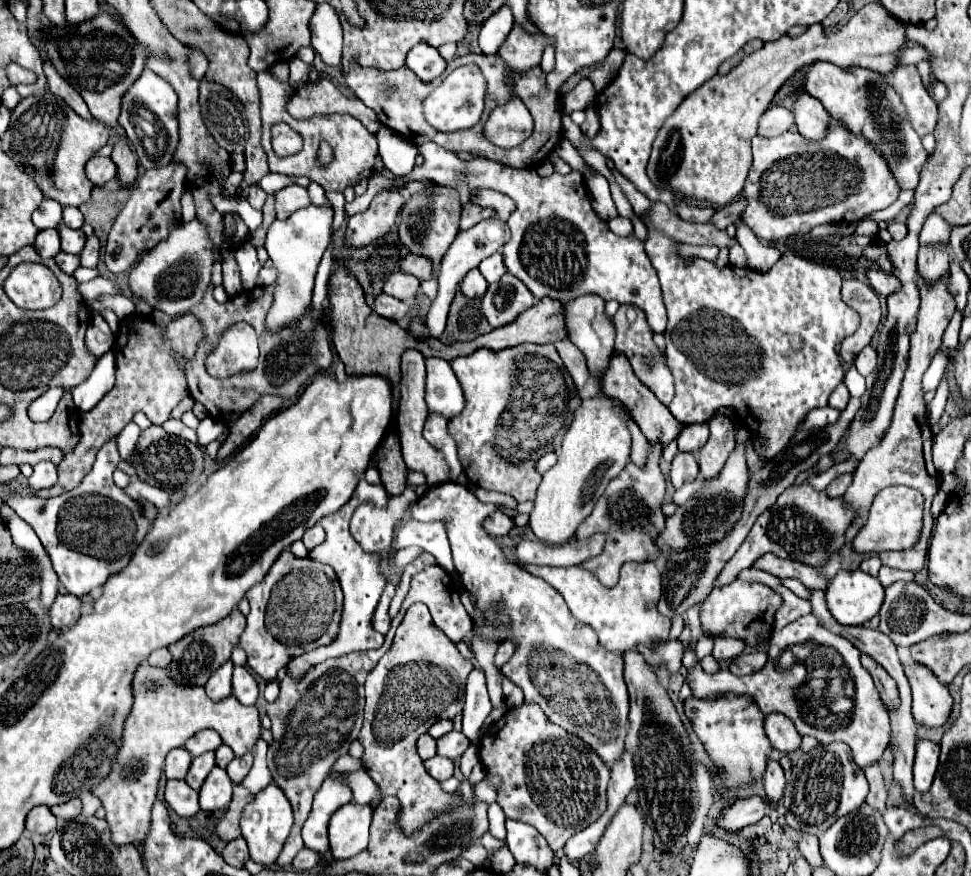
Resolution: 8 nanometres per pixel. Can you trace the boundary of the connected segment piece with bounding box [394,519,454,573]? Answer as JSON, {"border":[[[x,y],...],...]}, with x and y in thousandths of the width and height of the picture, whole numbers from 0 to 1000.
{"border":[[[428,592],[418,595],[412,604],[408,604],[408,620],[412,624],[435,624],[437,629],[445,631],[451,640],[453,647],[457,647],[461,654],[468,654],[468,643],[465,643],[465,631],[463,631],[463,620],[459,613],[459,604],[455,595],[447,597],[433,597]]]}

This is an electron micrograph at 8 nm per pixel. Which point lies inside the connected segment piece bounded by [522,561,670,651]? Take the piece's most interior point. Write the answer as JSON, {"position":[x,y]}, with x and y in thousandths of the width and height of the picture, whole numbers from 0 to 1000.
{"position":[645,701]}

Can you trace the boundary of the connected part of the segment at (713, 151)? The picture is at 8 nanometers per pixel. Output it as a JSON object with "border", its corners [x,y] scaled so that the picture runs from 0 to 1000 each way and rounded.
{"border":[[[894,3],[888,8],[863,38],[851,38],[847,29],[836,29],[832,35],[824,42],[803,42],[801,47],[787,49],[785,56],[777,58],[774,63],[766,65],[760,76],[756,76],[750,86],[735,86],[729,90],[723,99],[719,99],[715,106],[711,106],[700,122],[686,136],[684,145],[678,150],[678,156],[671,168],[671,177],[665,191],[665,197],[669,207],[676,213],[692,213],[700,223],[727,227],[733,232],[750,234],[760,225],[760,220],[766,213],[772,186],[774,186],[774,172],[772,161],[781,150],[781,136],[789,127],[789,122],[795,118],[801,102],[807,97],[812,88],[816,88],[824,76],[838,72],[838,70],[855,70],[863,76],[892,76],[904,83],[917,83],[921,76],[925,76],[925,63],[933,51],[933,38],[931,26],[925,24],[921,17],[917,17],[908,6]]]}

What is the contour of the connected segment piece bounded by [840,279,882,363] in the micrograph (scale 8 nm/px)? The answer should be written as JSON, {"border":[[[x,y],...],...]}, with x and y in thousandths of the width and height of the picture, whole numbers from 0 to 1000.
{"border":[[[871,318],[867,323],[867,341],[873,350],[882,353],[888,362],[888,369],[884,378],[875,385],[871,385],[865,394],[865,408],[869,414],[877,414],[886,398],[890,398],[906,371],[906,344],[904,337],[896,325],[892,325],[886,318]]]}

